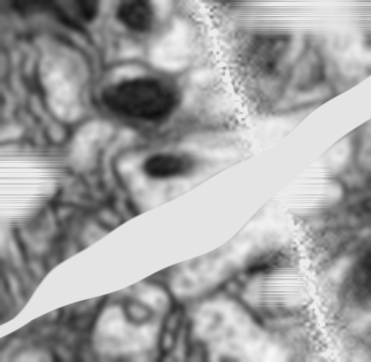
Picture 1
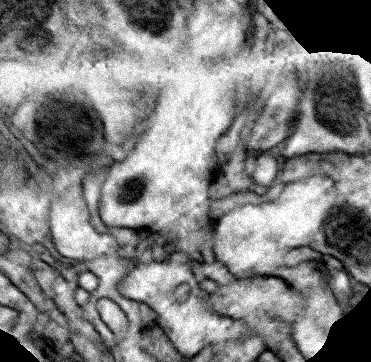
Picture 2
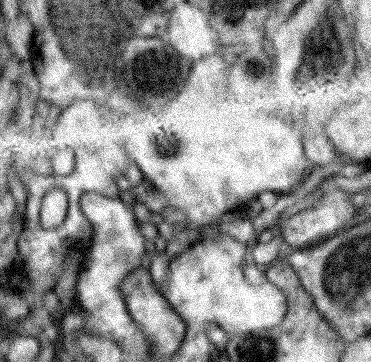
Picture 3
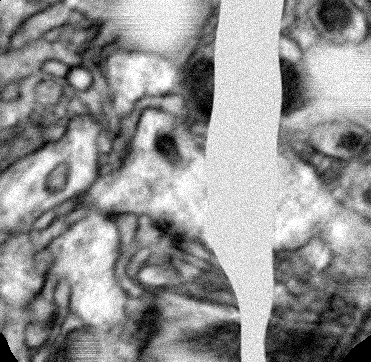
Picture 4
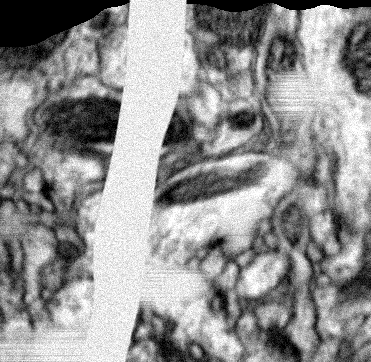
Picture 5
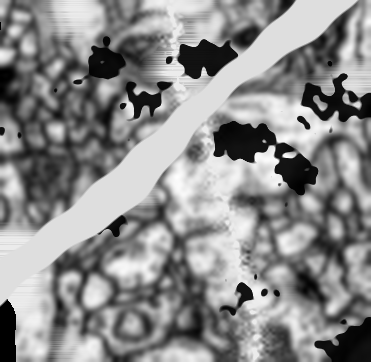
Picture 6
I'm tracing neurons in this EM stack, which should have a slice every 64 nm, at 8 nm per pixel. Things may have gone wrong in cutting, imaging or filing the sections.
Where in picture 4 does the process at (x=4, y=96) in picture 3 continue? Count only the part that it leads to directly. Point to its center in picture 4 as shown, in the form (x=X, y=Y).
(x=50, y=18)

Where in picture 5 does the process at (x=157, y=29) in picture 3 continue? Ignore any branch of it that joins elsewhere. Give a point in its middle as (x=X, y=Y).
(x=83, y=57)

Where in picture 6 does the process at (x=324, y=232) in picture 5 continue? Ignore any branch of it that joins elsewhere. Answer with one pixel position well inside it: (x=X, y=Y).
(x=347, y=158)

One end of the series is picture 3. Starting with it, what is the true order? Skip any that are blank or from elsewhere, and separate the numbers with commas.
3, 2, 4, 1, 6, 5

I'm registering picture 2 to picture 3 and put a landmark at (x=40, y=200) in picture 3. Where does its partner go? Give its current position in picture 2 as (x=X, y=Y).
(x=101, y=319)

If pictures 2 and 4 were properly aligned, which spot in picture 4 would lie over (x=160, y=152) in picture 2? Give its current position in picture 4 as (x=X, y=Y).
(x=194, y=173)

